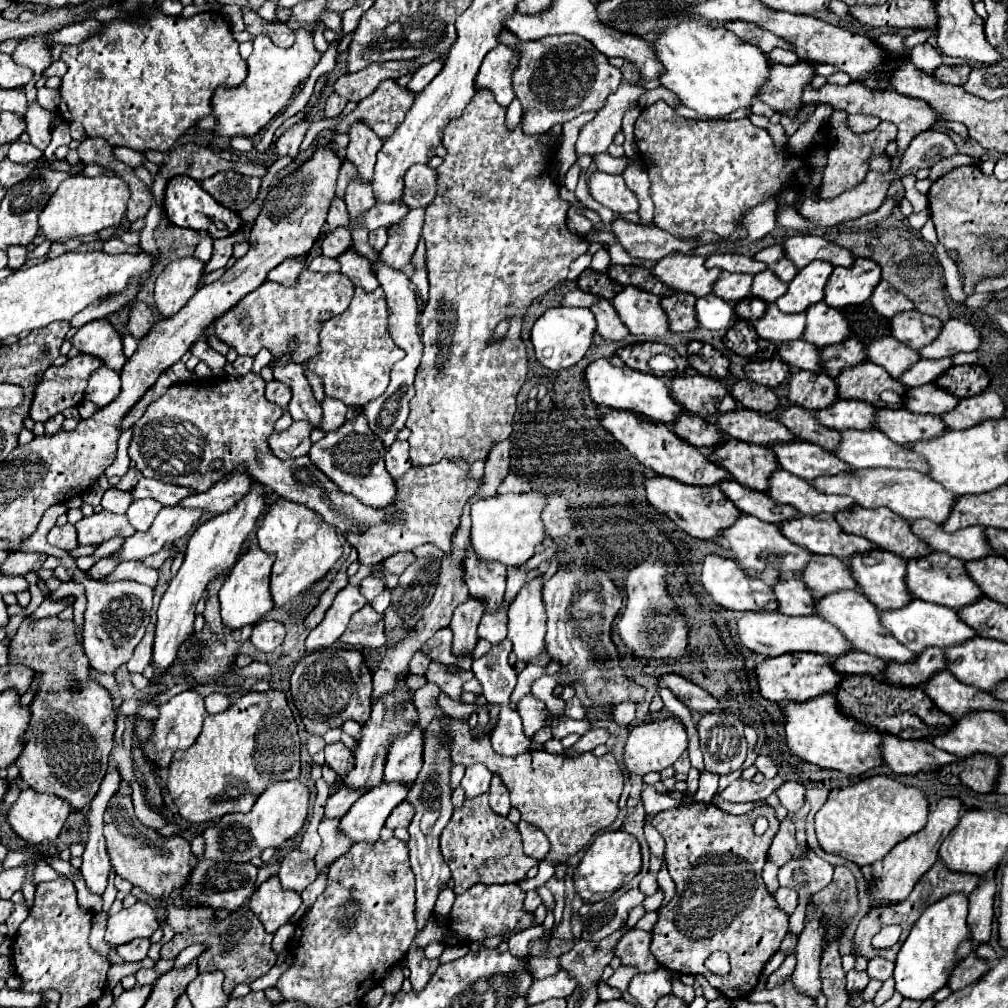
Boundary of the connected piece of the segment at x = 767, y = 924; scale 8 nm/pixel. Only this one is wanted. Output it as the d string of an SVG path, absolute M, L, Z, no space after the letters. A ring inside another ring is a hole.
M694 802L688 806L678 806L678 808L658 812L650 820L650 824L662 834L662 838L666 842L664 862L676 884L676 896L670 900L668 906L664 906L660 910L658 922L652 930L650 950L652 950L654 958L658 960L660 966L664 966L670 972L706 976L710 986L714 986L722 996L726 996L730 1000L746 998L756 988L758 978L764 970L764 964L778 952L780 942L782 942L784 934L788 932L790 916L778 908L776 898L766 890L766 884L762 880L762 868L766 862L768 848L770 848L776 832L780 830L780 822L776 818L774 808L768 804L762 804L742 816L732 816L732 814L716 808L714 804ZM758 816L764 816L770 822L768 830L762 836L756 836L752 830L754 820ZM702 894L704 896L708 894L706 904L702 902L702 898L704 898ZM716 950L730 954L732 970L728 972L728 976L716 976L704 966L704 960Z

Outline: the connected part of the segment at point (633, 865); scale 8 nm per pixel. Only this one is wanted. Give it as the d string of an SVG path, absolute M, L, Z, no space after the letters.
M624 830L604 832L586 850L586 854L574 874L576 892L580 892L584 902L604 900L604 898L612 896L616 890L624 888L640 872L640 868L642 868L642 854L640 854L638 840Z

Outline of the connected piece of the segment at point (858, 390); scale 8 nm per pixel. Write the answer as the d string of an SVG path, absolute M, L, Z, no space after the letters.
M868 360L860 362L852 368L844 368L840 372L840 376L836 378L836 386L838 386L840 398L862 400L862 402L868 402L878 408L898 408L894 404L886 404L880 400L880 394L884 390L898 392L900 396L906 392L904 384L900 384L896 378L888 376L888 372L884 372L884 368L880 368Z

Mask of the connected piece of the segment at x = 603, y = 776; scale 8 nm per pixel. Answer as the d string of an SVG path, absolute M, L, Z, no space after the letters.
M454 720L448 728L448 734L452 736L452 760L454 764L476 764L482 762L486 764L486 768L490 768L490 772L498 772L502 782L506 784L506 788L510 790L510 800L512 806L516 806L522 814L522 820L526 820L528 824L538 826L550 840L550 852L546 856L546 860L568 860L572 854L576 854L578 850L582 850L588 840L600 832L606 830L616 814L618 814L618 798L622 794L622 786L624 786L624 776L620 772L620 766L616 762L616 758L608 752L602 758L596 758L592 752L584 752L580 756L566 756L566 754L550 754L546 750L530 750L526 754L514 756L514 758L506 758L500 756L492 750L490 746L490 736L472 736L468 724L464 724L462 720Z

